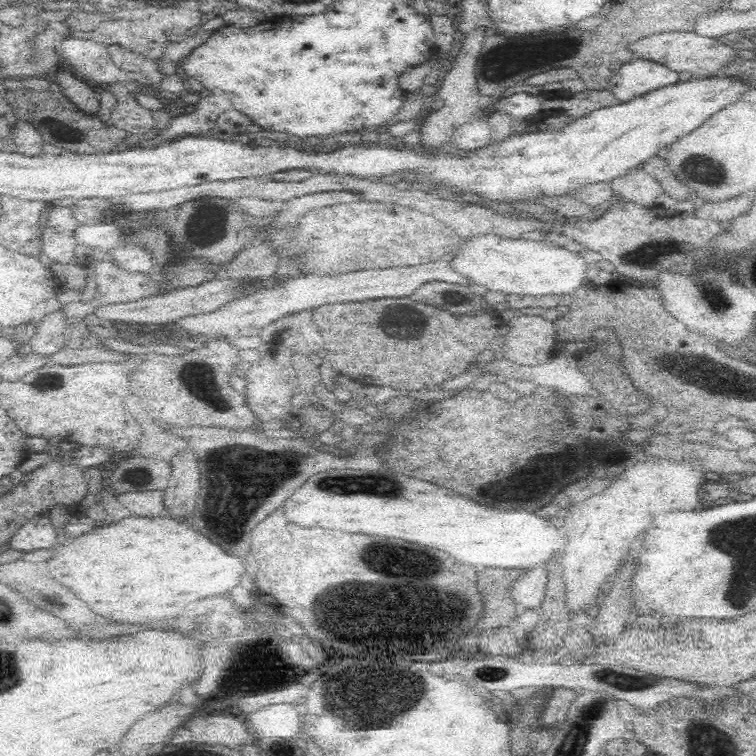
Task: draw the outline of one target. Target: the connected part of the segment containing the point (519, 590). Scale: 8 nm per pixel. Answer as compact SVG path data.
M542 568L528 570L522 574L512 586L510 594L518 606L524 608L538 608L544 600L544 586L546 586L546 576Z

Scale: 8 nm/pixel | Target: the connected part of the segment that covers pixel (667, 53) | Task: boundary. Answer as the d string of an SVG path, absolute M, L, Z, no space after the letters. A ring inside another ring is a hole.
M672 31L643 38L635 42L636 46L631 46L632 51L636 53L636 58L650 59L652 62L667 66L674 72L692 72L696 76L703 78L712 78L718 76L718 70L722 70L726 64L730 64L736 58L734 46L724 46L721 39L706 38L700 32Z

